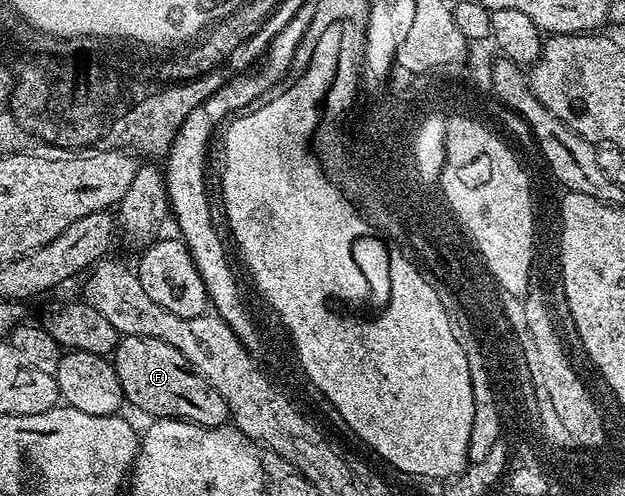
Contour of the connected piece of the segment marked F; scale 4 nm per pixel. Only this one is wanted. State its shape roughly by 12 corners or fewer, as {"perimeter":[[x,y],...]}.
{"perimeter":[[121,336],[121,394],[149,418],[230,419],[175,346]]}

